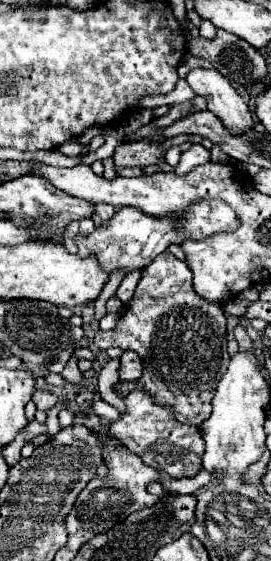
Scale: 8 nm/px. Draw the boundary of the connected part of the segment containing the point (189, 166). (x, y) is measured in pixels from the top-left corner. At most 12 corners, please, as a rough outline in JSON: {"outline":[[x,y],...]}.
{"outline":[[201,144],[181,154],[175,174],[187,174],[209,162],[209,150]]}

